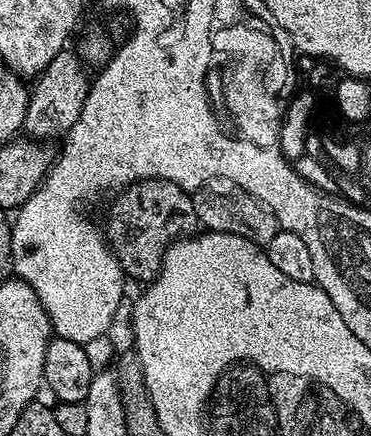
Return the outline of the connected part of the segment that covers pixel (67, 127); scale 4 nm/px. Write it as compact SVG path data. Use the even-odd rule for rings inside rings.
M71 52L59 53L53 59L53 63L49 63L49 67L45 67L42 73L38 74L34 82L35 89L33 85L27 98L27 110L23 120L22 132L28 138L47 143L50 142L50 137L62 138L70 133L72 127L78 123L87 98L89 76L87 77L86 71L83 70L85 65L80 54Z

